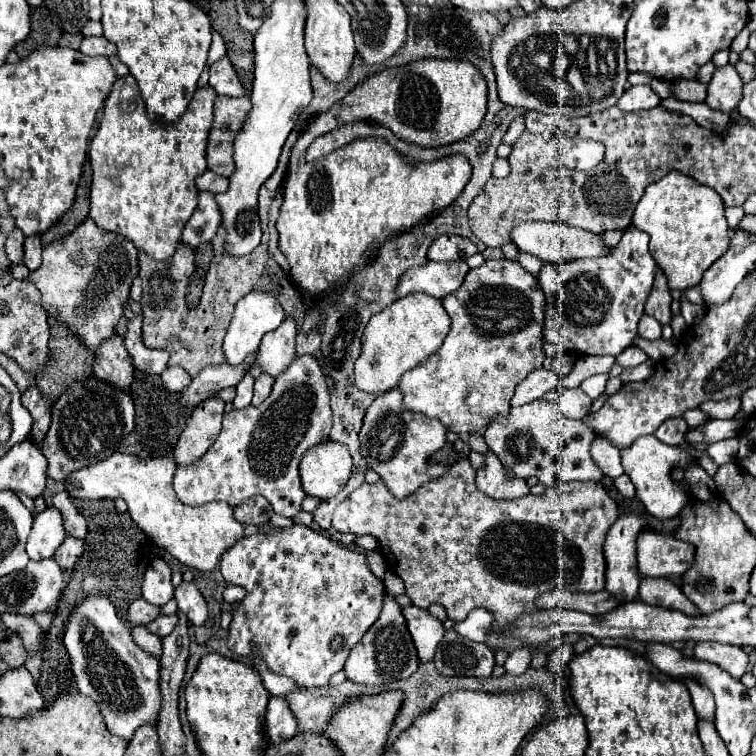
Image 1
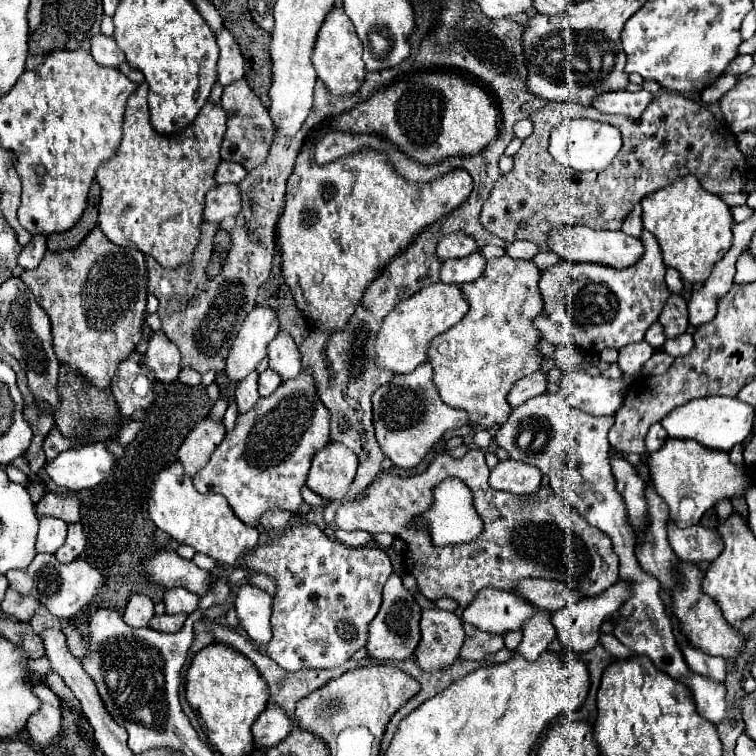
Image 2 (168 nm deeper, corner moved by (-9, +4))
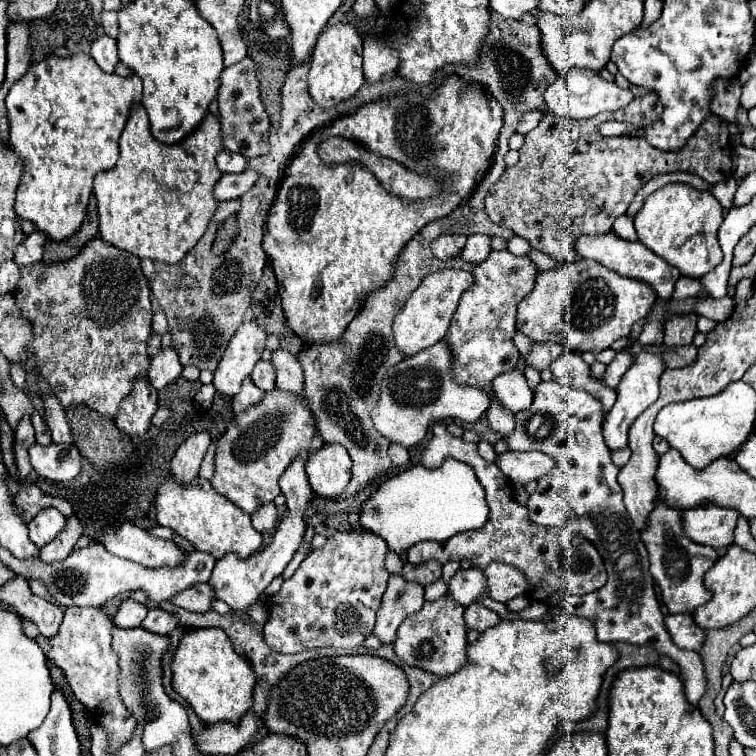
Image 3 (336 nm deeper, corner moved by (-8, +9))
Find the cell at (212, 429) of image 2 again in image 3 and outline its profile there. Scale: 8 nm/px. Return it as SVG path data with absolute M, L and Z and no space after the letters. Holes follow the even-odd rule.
M197 432L197 434L189 436L177 448L177 452L171 460L171 474L181 484L189 484L199 474L199 466L205 458L209 444L211 444L211 434L209 432Z

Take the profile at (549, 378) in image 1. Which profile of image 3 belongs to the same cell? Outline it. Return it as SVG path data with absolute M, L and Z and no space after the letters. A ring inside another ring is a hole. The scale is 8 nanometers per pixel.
M519 368L497 376L493 380L493 390L495 390L497 398L501 400L501 404L507 410L511 410L513 414L531 406L533 390L529 388L527 378L525 378L523 370L519 370Z

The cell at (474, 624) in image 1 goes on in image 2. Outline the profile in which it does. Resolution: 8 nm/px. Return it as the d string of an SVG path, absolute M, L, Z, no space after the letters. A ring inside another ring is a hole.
M488 587L478 591L470 607L462 611L462 621L472 623L474 627L488 633L504 635L508 631L522 629L524 621L530 619L536 611L538 609L534 605L516 593Z

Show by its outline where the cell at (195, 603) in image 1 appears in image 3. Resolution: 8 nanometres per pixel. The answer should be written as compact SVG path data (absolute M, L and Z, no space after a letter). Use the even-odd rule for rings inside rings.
M131 522L119 524L117 530L105 530L99 536L99 542L111 554L133 560L151 570L177 568L187 560L187 552L179 548L173 540L151 536Z

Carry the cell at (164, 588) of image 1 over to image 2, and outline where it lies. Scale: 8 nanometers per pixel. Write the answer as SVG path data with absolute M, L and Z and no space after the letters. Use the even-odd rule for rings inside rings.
M168 589L164 595L166 613L194 613L198 609L198 595L186 589Z

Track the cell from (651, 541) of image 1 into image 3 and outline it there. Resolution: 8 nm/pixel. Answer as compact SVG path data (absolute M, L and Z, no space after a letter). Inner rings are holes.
M709 506L709 508L685 510L681 522L683 522L685 536L689 540L721 550L733 542L733 530L737 518L739 514L735 510Z

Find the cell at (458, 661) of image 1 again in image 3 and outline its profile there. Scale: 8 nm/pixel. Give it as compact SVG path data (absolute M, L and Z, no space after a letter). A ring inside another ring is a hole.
M473 604L469 608L465 608L465 626L469 630L477 630L477 632L485 632L487 628L493 628L501 622L499 614L485 608L483 604Z

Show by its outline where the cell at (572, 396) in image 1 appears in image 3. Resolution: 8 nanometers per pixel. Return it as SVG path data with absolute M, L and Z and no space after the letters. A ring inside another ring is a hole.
M577 352L561 354L551 364L551 372L559 384L583 390L591 396L597 396L607 412L613 408L617 400L617 388L607 386L601 378L593 378L589 364L585 364Z

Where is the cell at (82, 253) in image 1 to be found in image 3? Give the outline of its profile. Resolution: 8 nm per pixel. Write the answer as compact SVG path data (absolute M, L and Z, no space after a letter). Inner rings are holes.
M93 238L89 240L77 256L69 258L69 260L63 260L63 262L51 262L51 264L45 264L45 262L35 262L31 266L19 266L21 270L21 278L17 282L17 288L15 288L15 298L17 298L17 304L21 308L21 312L27 314L27 318L33 322L33 334L35 334L35 340L31 342L29 346L29 362L27 362L27 368L31 368L33 364L39 366L41 370L41 376L45 380L49 380L49 386L51 390L55 390L55 396L59 398L61 406L63 408L69 408L69 406L77 406L77 404L87 404L89 408L97 410L99 414L105 414L105 416L115 416L117 414L117 408L119 408L119 402L129 394L131 390L131 380L135 376L145 376L147 370L149 370L149 356L147 356L147 338L151 334L151 318L153 318L153 310L151 310L151 302L149 302L149 284L147 284L147 278L143 276L143 270L141 270L141 260L127 252L127 250L121 250L117 246L111 246L107 244L105 240L101 238Z

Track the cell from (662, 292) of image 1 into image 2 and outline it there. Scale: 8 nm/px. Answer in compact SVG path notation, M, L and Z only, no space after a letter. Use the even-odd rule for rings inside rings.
M672 293L670 299L668 299L668 303L664 305L664 311L660 313L660 319L658 321L664 327L666 339L676 339L682 333L686 333L686 329L688 329L686 301L678 293Z

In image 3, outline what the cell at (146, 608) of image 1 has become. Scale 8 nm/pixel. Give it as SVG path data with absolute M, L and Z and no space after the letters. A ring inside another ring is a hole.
M127 598L127 600L123 600L123 604L119 606L113 622L115 622L115 626L119 626L119 628L137 628L137 626L141 626L141 622L145 620L147 612L149 612L149 608L145 608L143 604L135 602L133 598Z

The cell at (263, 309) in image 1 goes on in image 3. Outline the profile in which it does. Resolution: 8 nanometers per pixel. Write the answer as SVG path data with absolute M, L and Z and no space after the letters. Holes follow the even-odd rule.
M247 320L239 326L215 370L213 386L221 394L235 396L239 392L241 382L251 374L265 350L265 338L265 330L255 320Z

